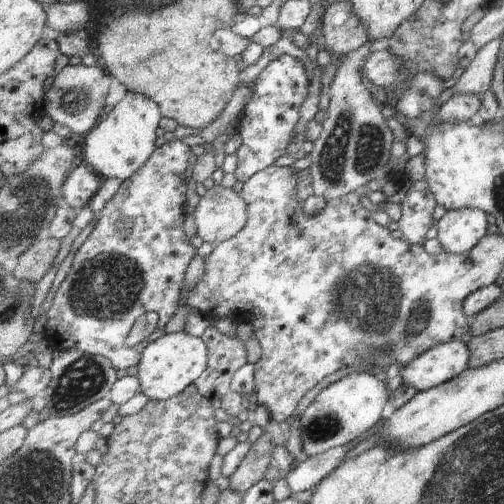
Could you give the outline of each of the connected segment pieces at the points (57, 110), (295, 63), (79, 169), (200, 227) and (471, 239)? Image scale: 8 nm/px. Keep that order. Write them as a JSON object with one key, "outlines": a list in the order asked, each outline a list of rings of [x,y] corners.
{"outlines":[[[[68,64],[54,77],[44,98],[43,113],[53,122],[61,123],[70,130],[71,137],[82,139],[99,124],[105,108],[105,100],[111,88],[110,75],[103,74],[99,68]]],[[[281,55],[271,61],[253,82],[252,96],[241,110],[237,125],[242,144],[236,151],[238,163],[234,173],[241,182],[260,169],[275,164],[288,153],[295,127],[301,118],[301,107],[312,93],[312,82],[305,74],[304,63],[304,60],[291,55]]],[[[85,162],[76,163],[66,178],[62,202],[78,210],[85,207],[101,188],[102,181],[98,175]]],[[[217,184],[200,197],[193,212],[198,236],[212,246],[237,236],[248,224],[248,216],[248,202],[245,202],[240,193]]],[[[471,207],[448,210],[437,221],[437,239],[444,252],[460,255],[480,244],[489,225],[484,210]]]]}

